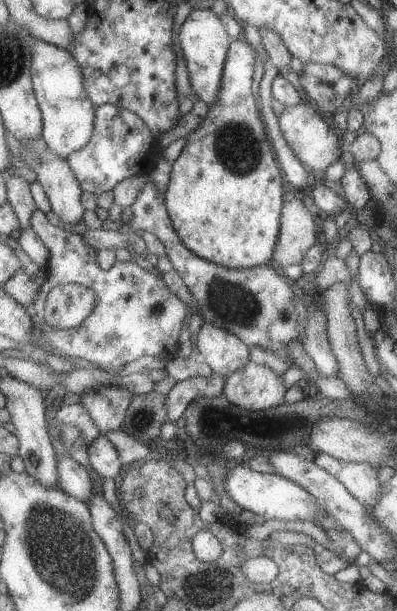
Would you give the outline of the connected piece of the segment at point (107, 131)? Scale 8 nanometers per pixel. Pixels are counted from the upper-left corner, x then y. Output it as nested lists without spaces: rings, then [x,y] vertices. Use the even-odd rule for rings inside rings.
[[[106,104],[96,107],[94,133],[89,145],[70,154],[67,160],[78,176],[83,191],[99,196],[113,190],[123,179],[153,172],[160,155],[161,149],[155,135],[137,113]]]

